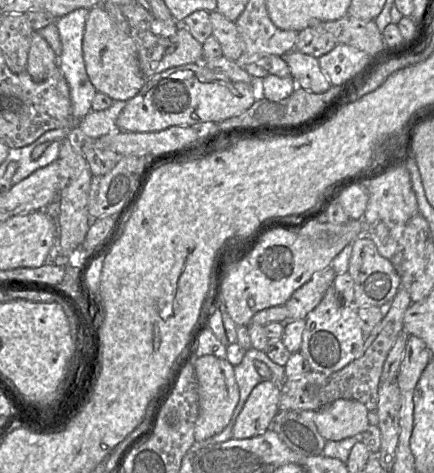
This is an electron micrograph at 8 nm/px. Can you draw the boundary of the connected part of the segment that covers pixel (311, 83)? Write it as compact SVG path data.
M294 49L286 54L284 59L289 66L290 77L297 87L315 94L322 94L332 86L321 70L317 58Z

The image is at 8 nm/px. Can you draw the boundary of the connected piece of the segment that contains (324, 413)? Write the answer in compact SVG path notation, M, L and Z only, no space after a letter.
M338 399L315 411L314 423L325 441L359 436L368 427L368 410L353 399Z

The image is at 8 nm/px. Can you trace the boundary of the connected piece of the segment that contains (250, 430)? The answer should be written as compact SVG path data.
M272 381L257 384L248 396L232 429L234 439L246 439L263 434L279 411L281 385Z

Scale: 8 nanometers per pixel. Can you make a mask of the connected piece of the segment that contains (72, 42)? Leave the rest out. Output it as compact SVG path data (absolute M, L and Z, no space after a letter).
M79 8L56 19L62 42L61 69L70 89L72 112L82 120L91 110L97 90L91 83L83 57L83 38L89 9Z

